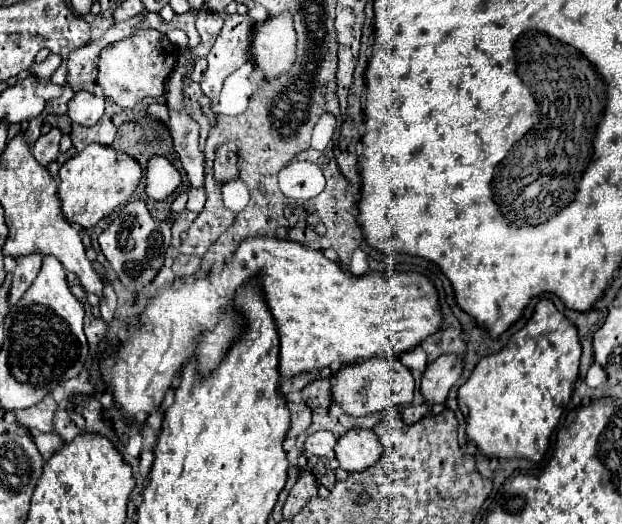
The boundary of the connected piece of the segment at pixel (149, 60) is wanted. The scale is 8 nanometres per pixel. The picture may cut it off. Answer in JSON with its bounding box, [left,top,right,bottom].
[97,29,179,109]

